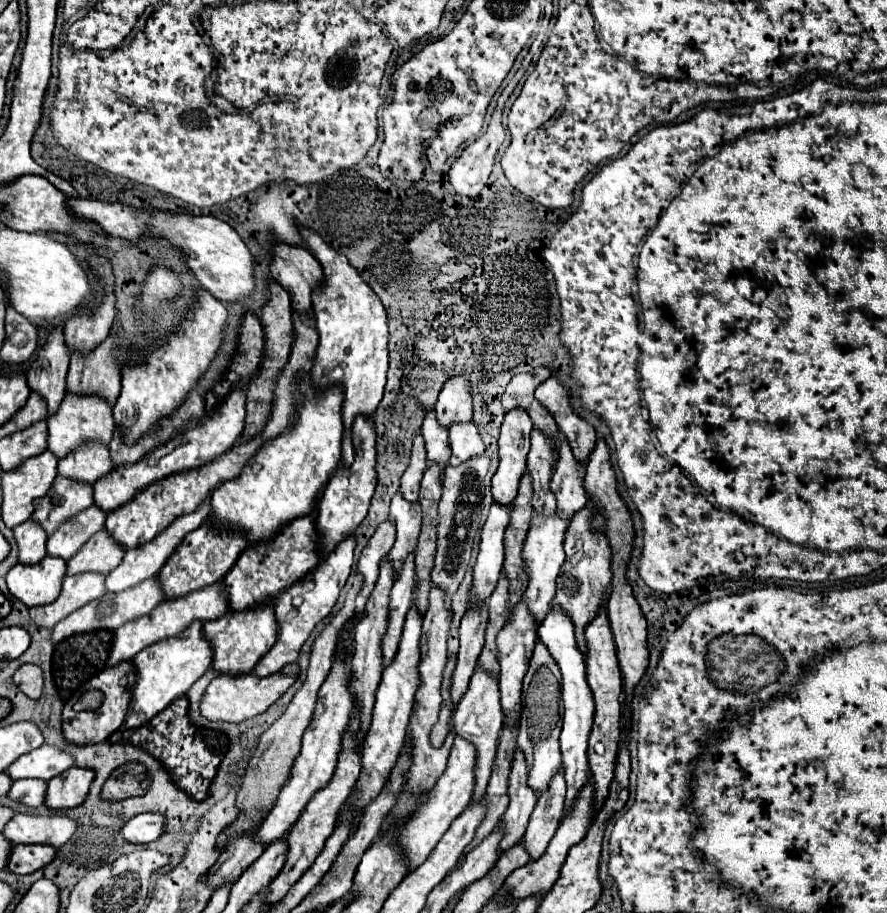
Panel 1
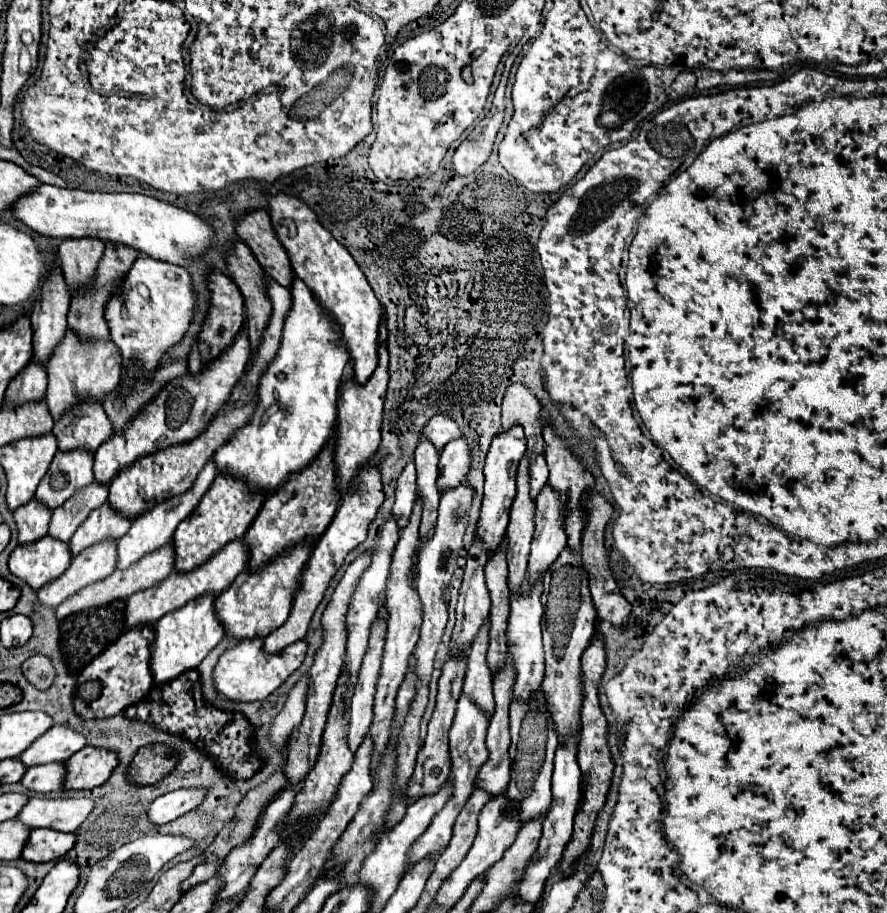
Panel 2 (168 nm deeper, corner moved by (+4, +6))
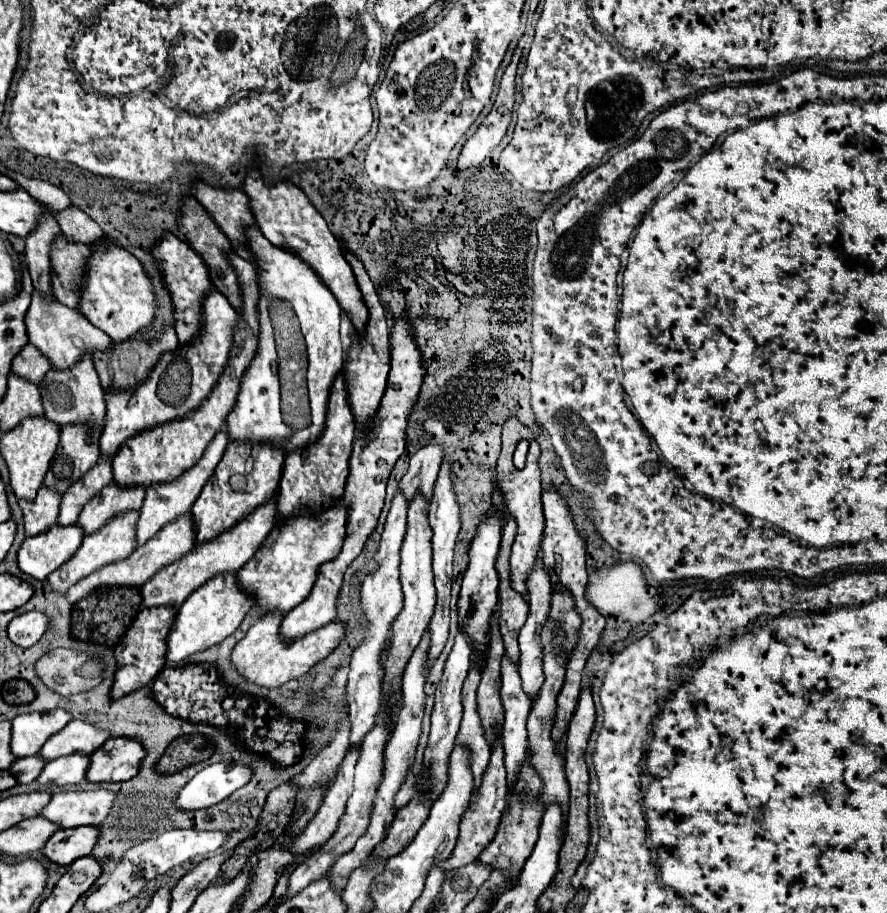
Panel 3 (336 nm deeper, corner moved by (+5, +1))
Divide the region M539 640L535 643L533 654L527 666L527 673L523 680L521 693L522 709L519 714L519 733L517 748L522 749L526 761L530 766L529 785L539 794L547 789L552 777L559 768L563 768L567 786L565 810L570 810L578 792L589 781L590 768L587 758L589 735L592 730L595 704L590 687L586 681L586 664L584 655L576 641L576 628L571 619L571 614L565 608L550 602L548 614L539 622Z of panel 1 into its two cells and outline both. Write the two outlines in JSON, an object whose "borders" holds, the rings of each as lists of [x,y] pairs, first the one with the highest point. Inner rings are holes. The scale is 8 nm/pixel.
{"borders":[[[[550,602],[548,614],[539,622],[539,640],[548,647],[554,660],[558,662],[562,675],[562,730],[559,735],[559,749],[561,750],[561,768],[567,786],[565,799],[565,810],[570,810],[578,792],[584,788],[589,781],[590,768],[587,758],[589,747],[589,735],[592,730],[595,704],[590,687],[586,681],[586,664],[584,655],[576,641],[576,628],[571,619],[571,614],[566,613],[565,608]]],[[[538,640],[527,666],[521,693],[522,709],[519,714],[517,748],[522,749],[530,766],[529,785],[539,794],[547,789],[552,777],[561,768],[559,735],[562,730],[563,701],[562,675],[558,662],[548,647]]]]}

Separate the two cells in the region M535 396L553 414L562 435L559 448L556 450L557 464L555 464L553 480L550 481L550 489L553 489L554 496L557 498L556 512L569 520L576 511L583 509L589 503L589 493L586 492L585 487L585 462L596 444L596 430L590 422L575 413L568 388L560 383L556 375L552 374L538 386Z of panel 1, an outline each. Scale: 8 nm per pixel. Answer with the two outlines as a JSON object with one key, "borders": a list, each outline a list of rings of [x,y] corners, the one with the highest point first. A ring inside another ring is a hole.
{"borders":[[[[552,374],[537,387],[535,396],[553,414],[559,432],[570,442],[574,456],[580,462],[587,462],[597,441],[596,430],[590,422],[575,413],[568,388]]],[[[565,437],[560,439],[556,458],[550,489],[553,489],[557,498],[556,512],[569,520],[576,511],[589,503],[589,493],[585,487],[585,462],[578,461]]]]}

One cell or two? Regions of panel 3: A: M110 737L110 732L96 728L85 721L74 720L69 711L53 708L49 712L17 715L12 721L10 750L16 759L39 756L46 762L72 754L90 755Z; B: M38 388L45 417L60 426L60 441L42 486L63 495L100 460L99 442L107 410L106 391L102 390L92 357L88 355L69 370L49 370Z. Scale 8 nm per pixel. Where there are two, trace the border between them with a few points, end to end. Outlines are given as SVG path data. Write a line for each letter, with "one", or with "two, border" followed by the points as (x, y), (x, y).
A: two, border (71, 718), (59, 731), (51, 735), (44, 742), (36, 755)
B: two, border (60, 428), (66, 424), (85, 423), (101, 429)

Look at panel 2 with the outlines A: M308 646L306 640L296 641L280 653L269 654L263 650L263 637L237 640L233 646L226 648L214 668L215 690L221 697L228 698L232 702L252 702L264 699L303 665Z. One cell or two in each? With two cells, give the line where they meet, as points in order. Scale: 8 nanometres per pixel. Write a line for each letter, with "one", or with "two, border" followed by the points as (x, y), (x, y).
A: one

